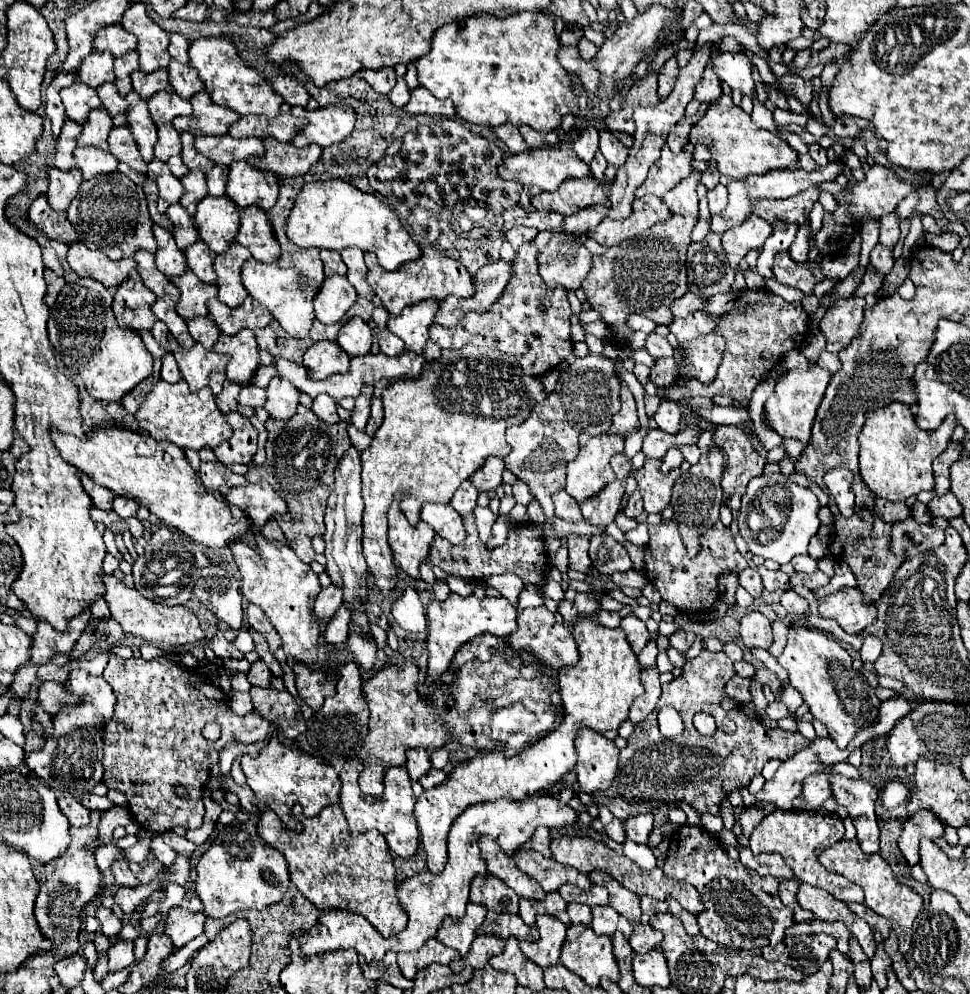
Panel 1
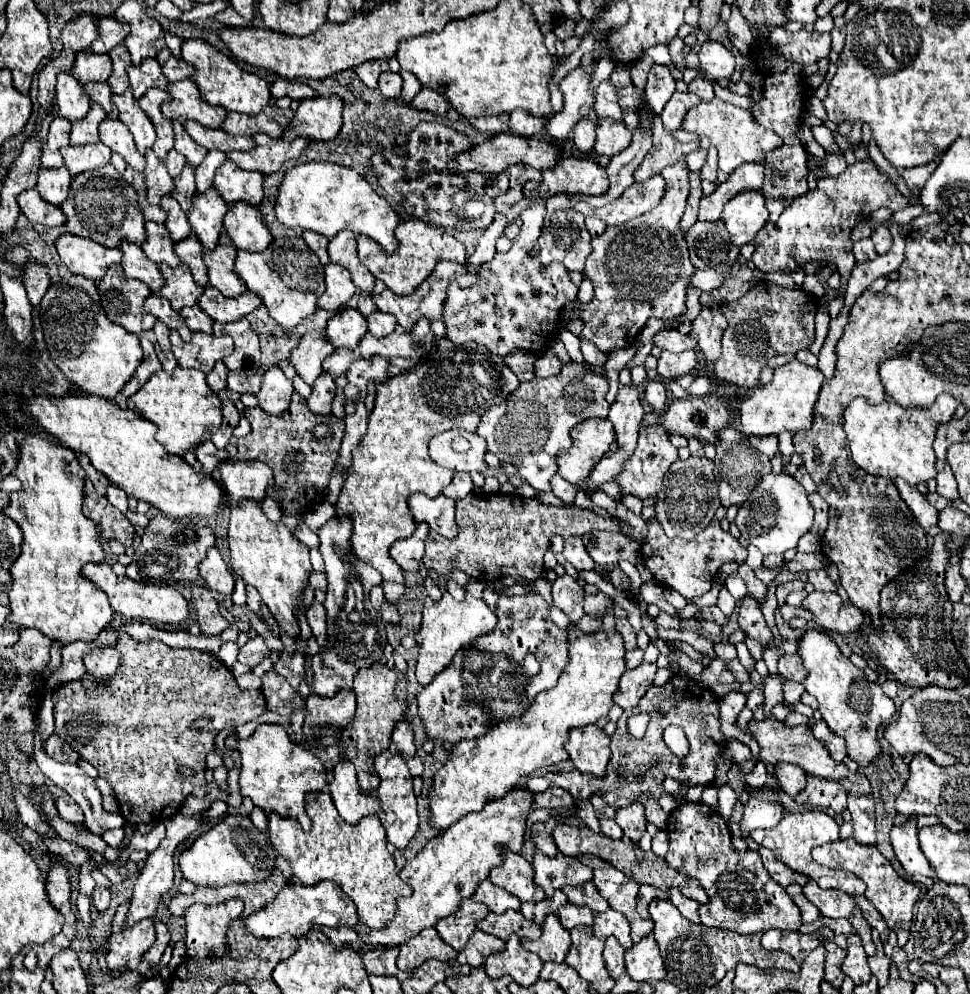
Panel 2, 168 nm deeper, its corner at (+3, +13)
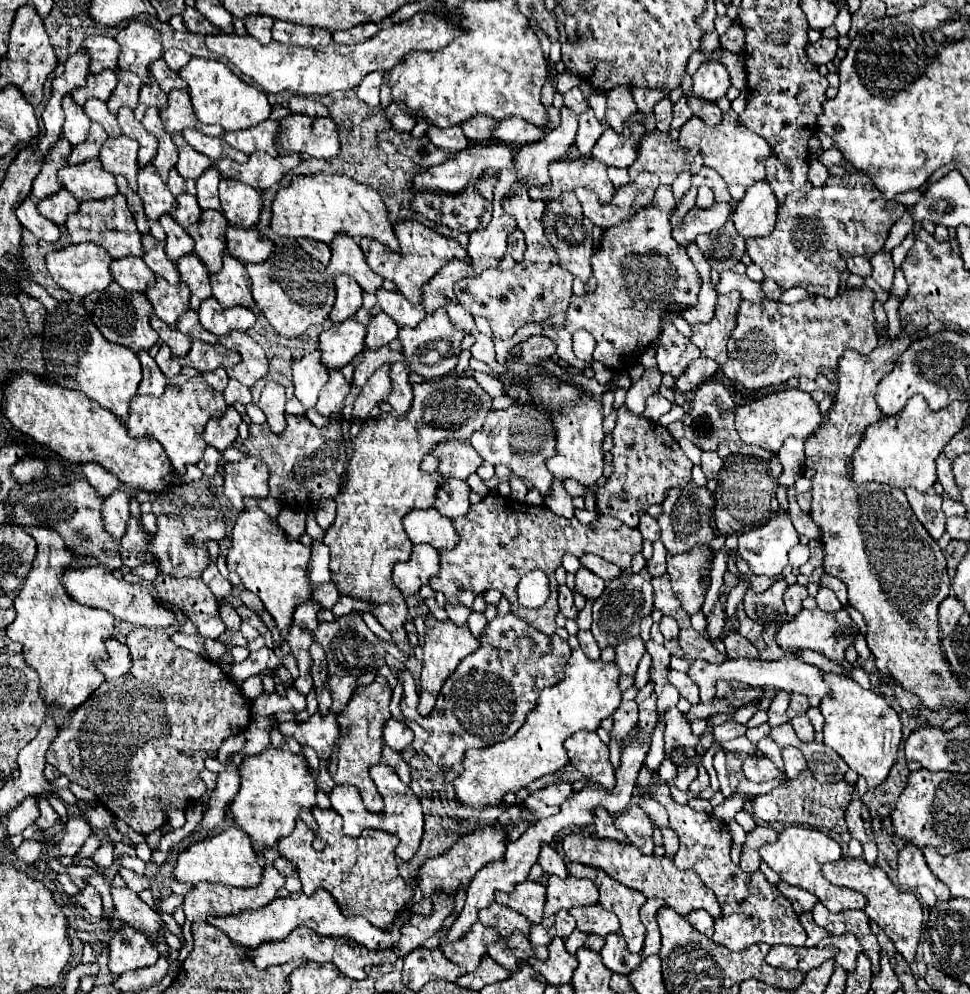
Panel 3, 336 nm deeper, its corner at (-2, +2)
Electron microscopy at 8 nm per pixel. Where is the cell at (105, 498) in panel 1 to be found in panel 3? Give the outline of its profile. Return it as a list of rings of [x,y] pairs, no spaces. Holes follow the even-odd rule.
[[[89,462],[89,464],[83,464],[83,474],[85,474],[85,478],[89,480],[89,484],[97,490],[97,494],[101,496],[101,498],[107,498],[111,492],[115,492],[117,488],[119,488],[119,478],[115,478],[109,470],[105,470],[103,466],[99,466],[99,464],[93,464],[93,462]]]

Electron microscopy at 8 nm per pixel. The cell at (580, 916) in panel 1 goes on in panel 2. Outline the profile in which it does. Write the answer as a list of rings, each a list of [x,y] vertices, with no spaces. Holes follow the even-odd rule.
[[[570,901],[566,903],[566,907],[562,907],[558,911],[558,917],[566,929],[572,929],[576,925],[592,925],[594,923],[594,911],[590,911],[586,905],[572,905]]]

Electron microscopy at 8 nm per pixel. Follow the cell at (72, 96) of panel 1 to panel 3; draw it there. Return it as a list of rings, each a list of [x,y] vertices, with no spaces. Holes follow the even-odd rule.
[[[71,96],[63,98],[63,112],[65,112],[65,124],[61,138],[65,138],[71,146],[81,144],[89,136],[89,120],[83,116],[83,106],[75,104]]]

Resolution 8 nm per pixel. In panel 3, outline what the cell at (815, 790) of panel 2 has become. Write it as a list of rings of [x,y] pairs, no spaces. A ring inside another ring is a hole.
[[[803,770],[795,780],[787,780],[773,792],[765,796],[757,796],[753,800],[753,816],[761,822],[787,822],[787,824],[801,824],[809,828],[827,828],[837,834],[847,832],[845,824],[845,810],[851,804],[853,786],[845,780],[835,784],[819,784],[809,770]]]

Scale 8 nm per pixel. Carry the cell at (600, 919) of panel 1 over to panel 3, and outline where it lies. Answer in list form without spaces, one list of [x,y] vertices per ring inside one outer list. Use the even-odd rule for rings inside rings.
[[[611,934],[605,938],[605,946],[601,950],[601,958],[603,964],[617,974],[631,974],[639,964],[641,964],[641,956],[633,956],[627,952],[627,946],[623,944],[623,936],[621,934]]]

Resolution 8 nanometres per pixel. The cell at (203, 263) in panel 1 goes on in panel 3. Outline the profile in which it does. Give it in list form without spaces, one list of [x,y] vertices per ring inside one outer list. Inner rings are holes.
[[[187,254],[183,258],[177,260],[177,270],[183,282],[187,282],[187,286],[191,288],[191,302],[189,308],[197,310],[199,304],[211,296],[211,286],[209,286],[209,274],[203,268],[203,264],[199,264],[199,258],[195,254]]]

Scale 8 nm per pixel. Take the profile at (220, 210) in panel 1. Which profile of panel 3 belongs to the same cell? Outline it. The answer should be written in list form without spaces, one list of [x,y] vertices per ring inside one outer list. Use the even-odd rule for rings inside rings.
[[[217,210],[201,212],[197,224],[187,228],[189,236],[195,240],[195,254],[205,264],[207,272],[215,274],[221,268],[221,258],[225,254],[225,230],[227,220]]]

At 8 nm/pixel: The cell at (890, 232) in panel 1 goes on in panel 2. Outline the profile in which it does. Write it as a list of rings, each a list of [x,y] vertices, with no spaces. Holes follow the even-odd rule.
[[[886,223],[874,225],[874,229],[872,229],[872,241],[874,241],[874,247],[876,247],[878,255],[884,255],[884,253],[890,251],[892,237],[890,237],[890,231],[888,231]]]

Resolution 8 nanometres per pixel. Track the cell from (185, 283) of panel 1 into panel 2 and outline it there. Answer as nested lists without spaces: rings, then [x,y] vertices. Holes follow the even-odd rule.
[[[162,263],[160,271],[166,279],[166,285],[160,291],[156,291],[156,295],[166,297],[176,311],[180,311],[186,305],[196,305],[198,303],[198,299],[200,299],[200,295],[204,293],[206,287],[202,287],[194,281],[194,277],[190,273],[190,267],[180,263],[176,269],[172,269],[166,263]]]

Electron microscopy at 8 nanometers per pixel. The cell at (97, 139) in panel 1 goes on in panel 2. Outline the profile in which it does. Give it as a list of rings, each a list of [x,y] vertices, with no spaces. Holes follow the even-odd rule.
[[[90,103],[90,111],[86,117],[80,121],[72,123],[72,133],[70,133],[70,143],[72,145],[88,145],[88,143],[98,143],[98,125],[100,121],[106,119],[106,111],[98,103]]]

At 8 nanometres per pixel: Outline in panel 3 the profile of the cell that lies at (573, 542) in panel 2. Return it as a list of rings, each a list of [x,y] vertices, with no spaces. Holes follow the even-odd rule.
[[[581,568],[575,574],[575,588],[577,592],[585,598],[585,600],[597,600],[603,594],[605,582],[599,580],[599,576],[591,576],[591,572],[587,572],[585,568]]]

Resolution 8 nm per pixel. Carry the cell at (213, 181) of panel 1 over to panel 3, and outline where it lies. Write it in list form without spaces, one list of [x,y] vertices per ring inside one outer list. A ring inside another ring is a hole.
[[[213,166],[197,180],[197,202],[201,210],[219,210],[219,180],[219,172],[215,172]]]

